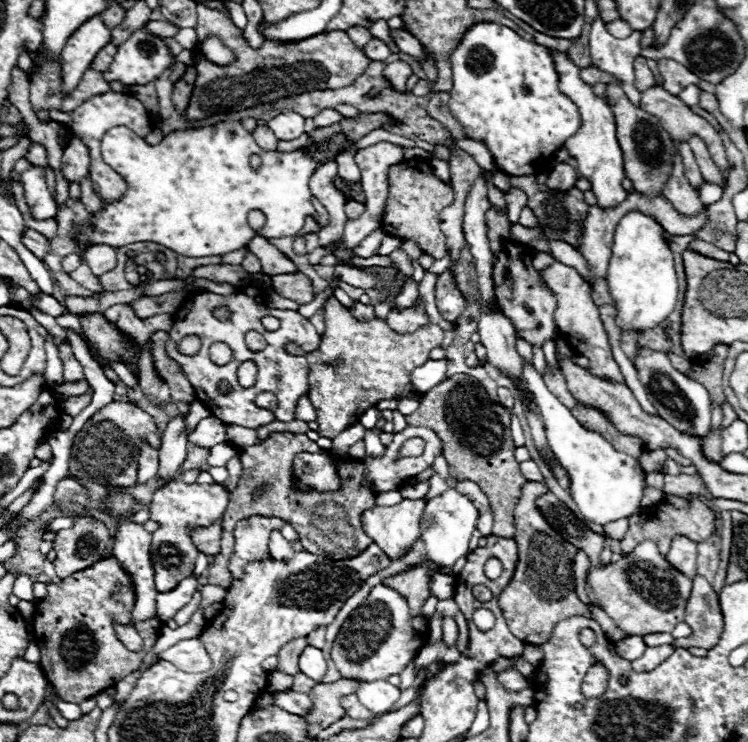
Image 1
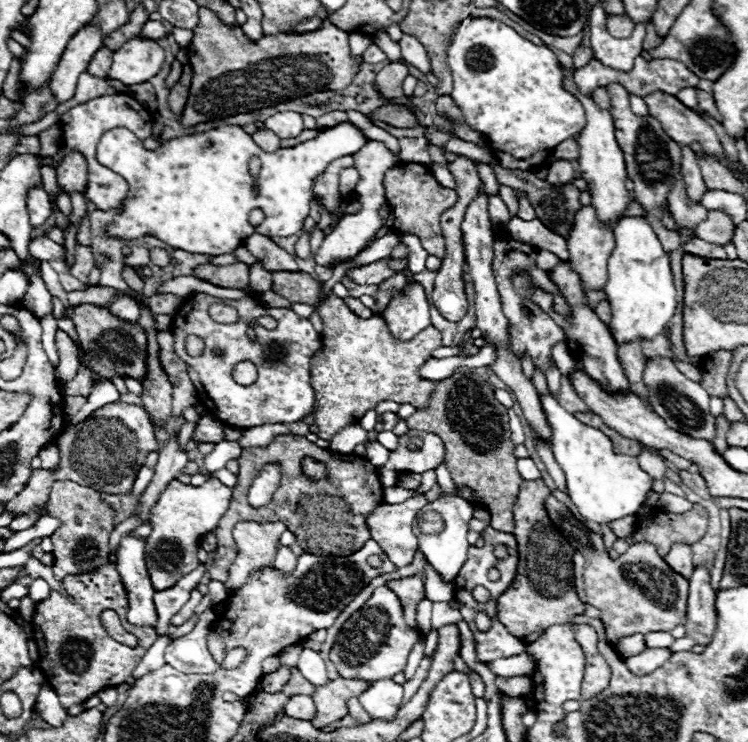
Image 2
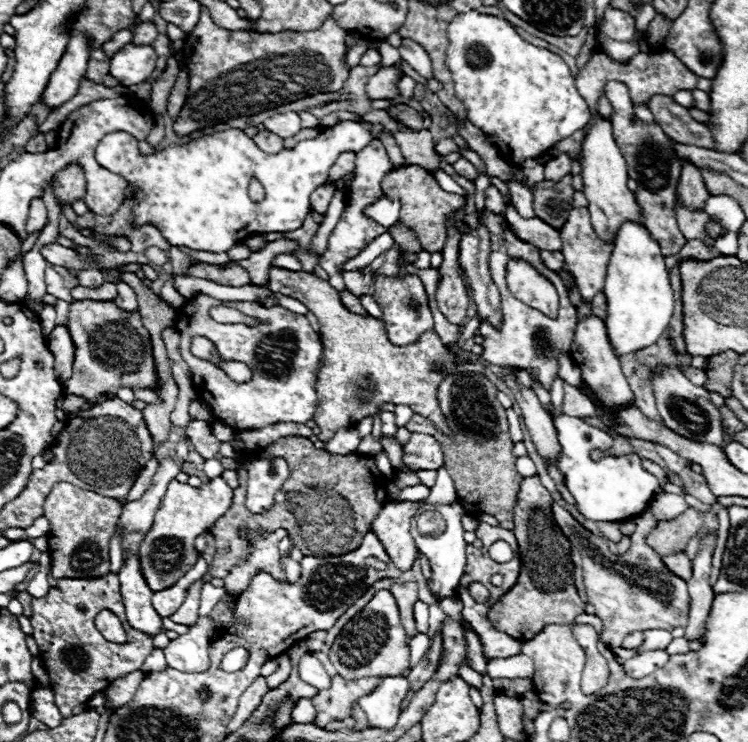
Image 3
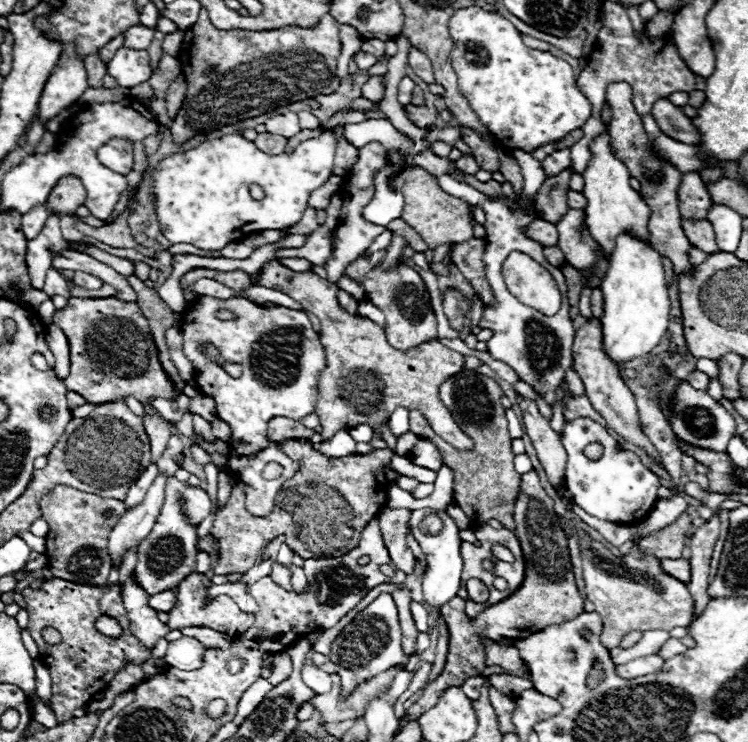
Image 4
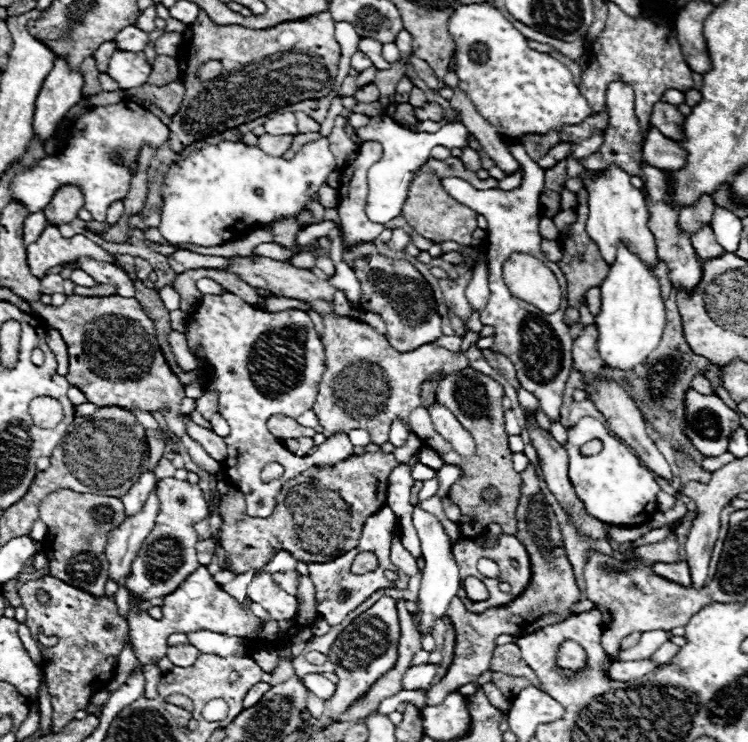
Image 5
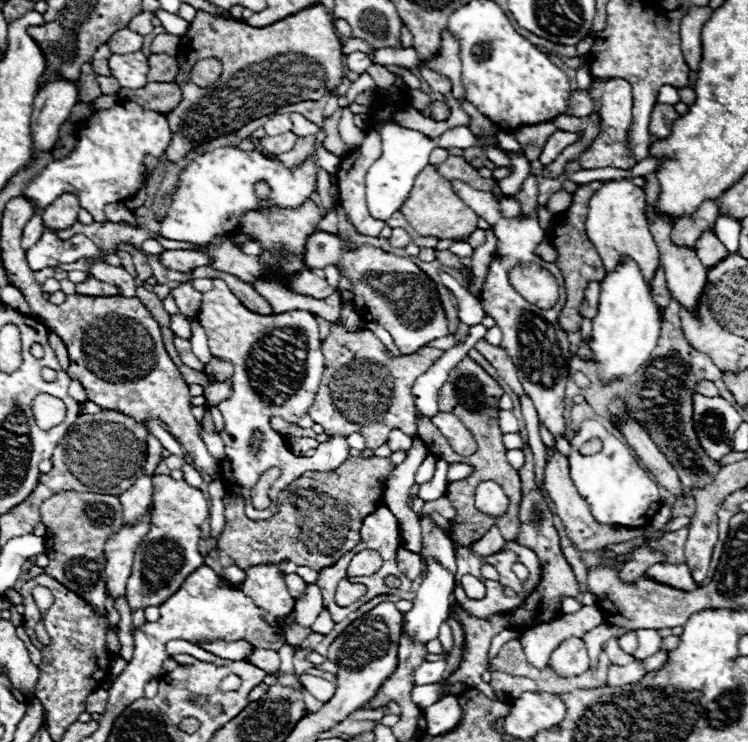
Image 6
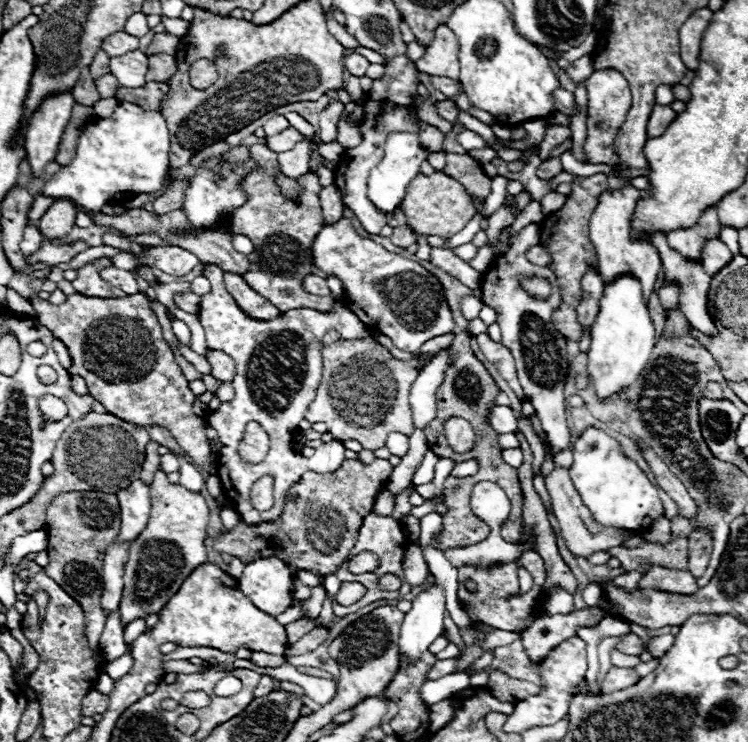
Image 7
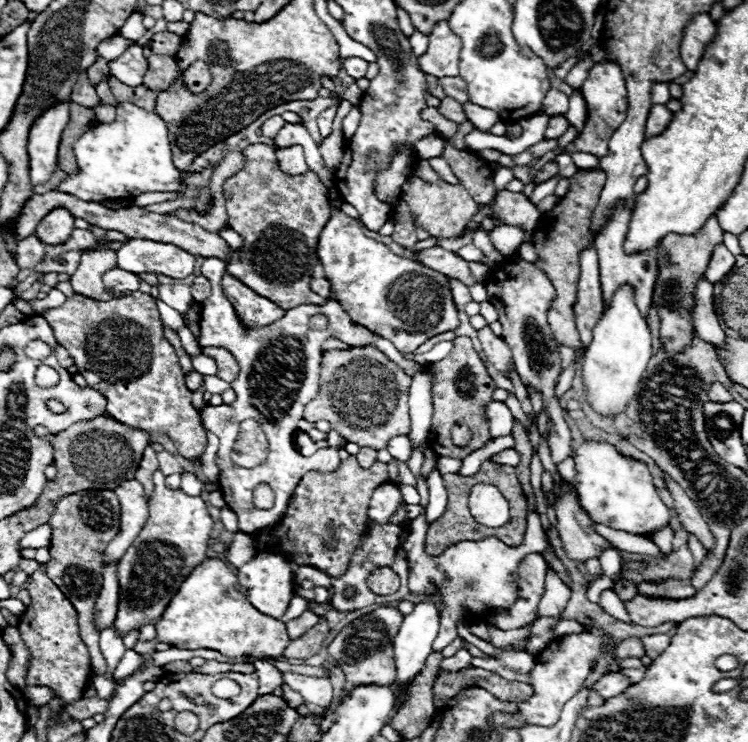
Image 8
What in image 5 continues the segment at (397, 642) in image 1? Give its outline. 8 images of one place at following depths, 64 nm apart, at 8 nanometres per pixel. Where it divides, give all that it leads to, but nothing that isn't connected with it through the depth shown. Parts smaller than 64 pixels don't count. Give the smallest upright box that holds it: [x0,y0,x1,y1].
[324,596,400,726]

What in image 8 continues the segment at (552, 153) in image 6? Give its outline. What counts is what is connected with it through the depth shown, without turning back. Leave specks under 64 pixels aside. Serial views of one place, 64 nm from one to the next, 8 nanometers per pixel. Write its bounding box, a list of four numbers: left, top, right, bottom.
[546,116,568,140]

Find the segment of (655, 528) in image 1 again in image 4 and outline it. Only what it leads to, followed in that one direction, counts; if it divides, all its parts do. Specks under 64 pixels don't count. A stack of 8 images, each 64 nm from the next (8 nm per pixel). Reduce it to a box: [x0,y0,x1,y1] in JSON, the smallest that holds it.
[640,512,692,560]

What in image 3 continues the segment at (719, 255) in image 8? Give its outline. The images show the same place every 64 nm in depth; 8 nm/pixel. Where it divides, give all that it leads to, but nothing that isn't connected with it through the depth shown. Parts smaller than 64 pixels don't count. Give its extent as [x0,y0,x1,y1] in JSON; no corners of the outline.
[674,194,714,246]

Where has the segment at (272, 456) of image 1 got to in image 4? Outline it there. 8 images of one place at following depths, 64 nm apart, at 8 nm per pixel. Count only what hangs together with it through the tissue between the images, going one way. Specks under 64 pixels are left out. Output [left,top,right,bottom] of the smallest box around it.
[212,440,392,574]

